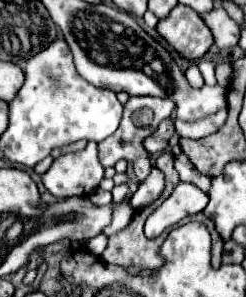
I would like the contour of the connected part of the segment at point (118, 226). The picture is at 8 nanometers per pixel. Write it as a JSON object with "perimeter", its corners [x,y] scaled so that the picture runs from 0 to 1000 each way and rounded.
{"perimeter":[[[528,687],[467,690],[459,707],[467,724],[455,731],[451,758],[427,764],[427,778],[419,778],[435,798],[459,791],[459,785],[476,785],[476,778],[492,778],[492,771],[508,771],[508,764],[524,758],[549,717],[549,707],[524,690]]]}

